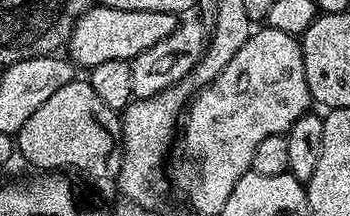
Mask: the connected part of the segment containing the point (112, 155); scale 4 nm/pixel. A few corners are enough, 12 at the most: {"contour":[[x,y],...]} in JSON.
{"contour":[[89,80],[64,83],[16,134],[42,171],[113,182],[119,114]]}

